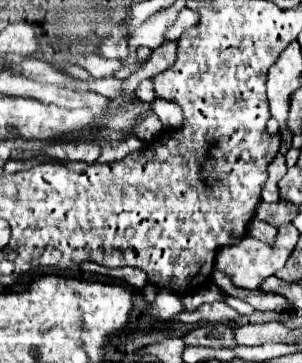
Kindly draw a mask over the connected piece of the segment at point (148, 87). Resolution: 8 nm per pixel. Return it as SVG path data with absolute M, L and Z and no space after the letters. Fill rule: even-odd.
M151 80L141 82L141 84L137 86L135 94L137 94L137 98L139 98L141 102L147 102L147 104L153 102L153 100L155 100L155 96L153 96L153 82L151 82Z

